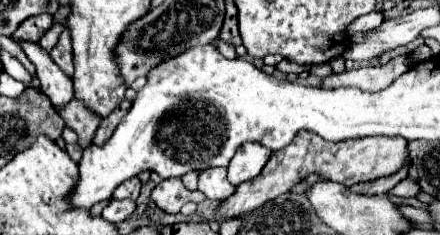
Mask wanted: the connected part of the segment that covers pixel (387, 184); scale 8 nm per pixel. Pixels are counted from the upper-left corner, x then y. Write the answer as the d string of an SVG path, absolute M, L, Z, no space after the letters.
M408 165L402 167L396 175L390 175L390 177L382 177L382 179L376 179L376 181L366 181L366 183L356 183L352 185L350 189L354 193L360 193L360 195L386 195L390 189L394 189L396 183L400 183L402 179L408 177Z

